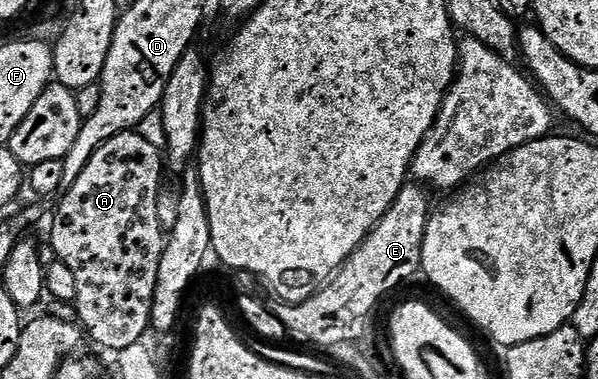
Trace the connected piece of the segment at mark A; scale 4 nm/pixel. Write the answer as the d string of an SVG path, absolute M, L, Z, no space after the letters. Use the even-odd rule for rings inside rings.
M128 130L119 133L117 136L107 140L87 161L86 167L79 174L79 179L74 183L69 183L67 190L60 196L61 204L57 207L57 216L53 219L53 232L49 235L49 243L53 246L56 258L63 265L67 265L71 269L71 273L75 273L75 281L77 282L77 301L75 310L77 310L76 318L79 320L80 326L84 328L89 335L101 347L106 347L112 353L118 353L128 346L142 342L146 337L145 330L150 330L153 321L153 298L155 297L155 287L159 281L159 263L165 252L165 240L167 238L166 228L161 228L161 171L163 173L163 155L157 147L149 139L144 139L141 135L136 135L136 130Z

